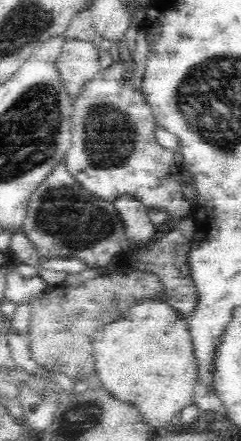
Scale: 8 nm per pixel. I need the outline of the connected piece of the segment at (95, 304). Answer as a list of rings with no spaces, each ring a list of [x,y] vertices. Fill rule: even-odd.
[[[134,269],[88,280],[78,287],[50,288],[42,297],[29,303],[29,351],[32,359],[48,370],[64,373],[68,377],[72,373],[78,375],[88,371],[84,378],[88,380],[95,376],[91,351],[92,333],[100,325],[128,315],[133,307],[152,301],[168,304],[168,292],[164,284],[154,273]],[[112,296],[120,296],[118,305],[109,303]]]

